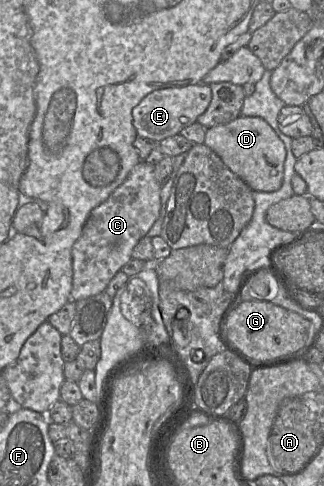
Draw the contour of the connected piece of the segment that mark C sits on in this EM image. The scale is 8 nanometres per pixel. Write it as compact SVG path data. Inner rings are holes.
M140 161L108 199L92 210L81 236L72 247L71 300L77 302L103 292L115 274L132 258L134 246L147 235L159 216L160 191L154 166Z

